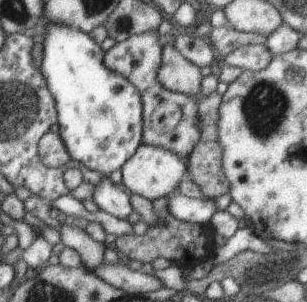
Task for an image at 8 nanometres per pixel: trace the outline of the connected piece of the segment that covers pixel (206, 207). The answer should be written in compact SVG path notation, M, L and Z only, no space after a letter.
M174 192L168 200L169 213L184 222L207 225L219 211L216 200L209 198L188 199L179 192Z

